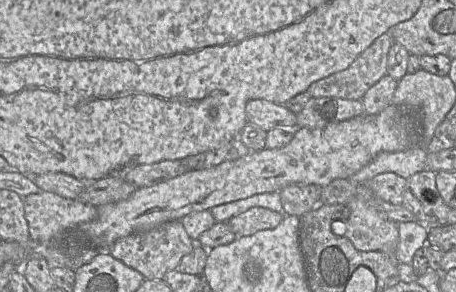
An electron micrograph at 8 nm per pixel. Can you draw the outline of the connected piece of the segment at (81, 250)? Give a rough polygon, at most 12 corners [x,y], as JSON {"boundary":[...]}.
{"boundary":[[48,191],[21,197],[29,236],[53,267],[101,248],[82,228],[97,207]]}

